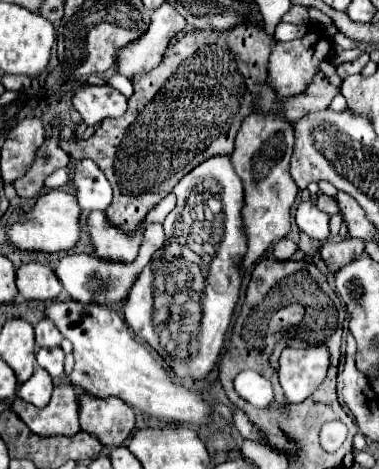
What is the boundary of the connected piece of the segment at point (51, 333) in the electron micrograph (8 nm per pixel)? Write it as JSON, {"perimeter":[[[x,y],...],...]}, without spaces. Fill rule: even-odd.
{"perimeter":[[[43,317],[43,319],[35,325],[35,341],[37,341],[37,345],[41,345],[41,347],[55,347],[55,345],[61,345],[63,335],[59,333],[57,325],[55,325],[49,317]]]}

